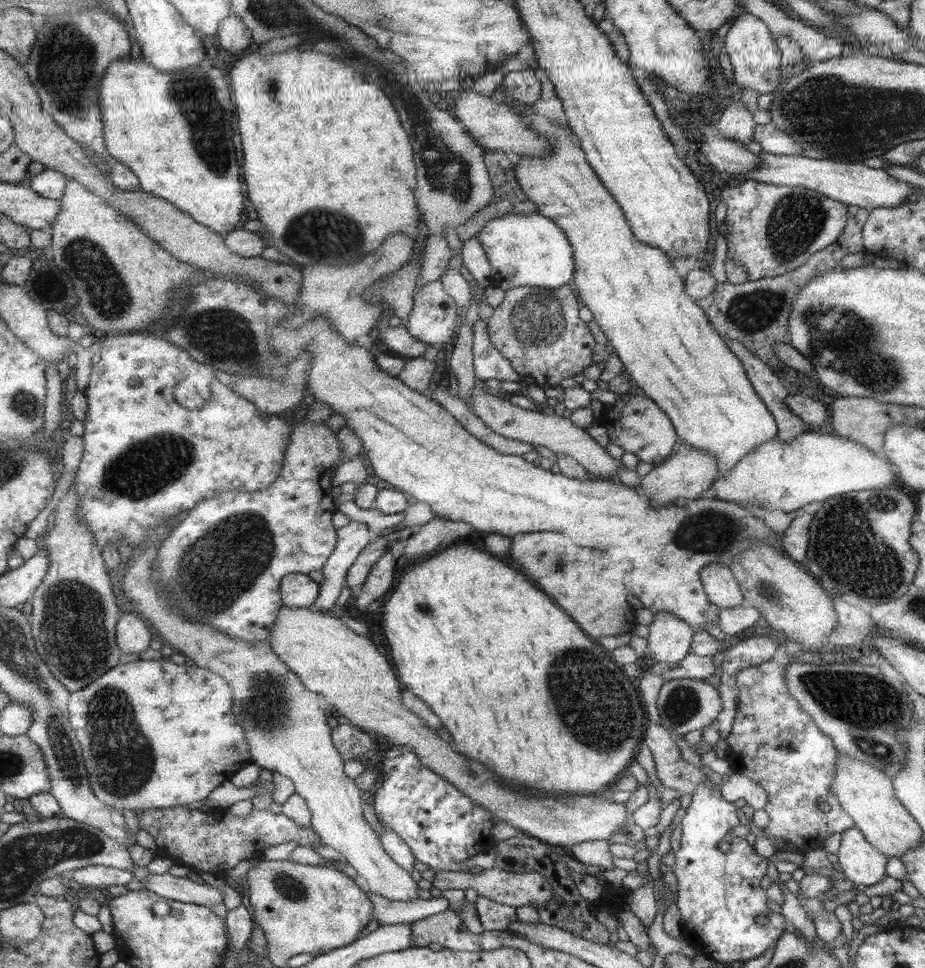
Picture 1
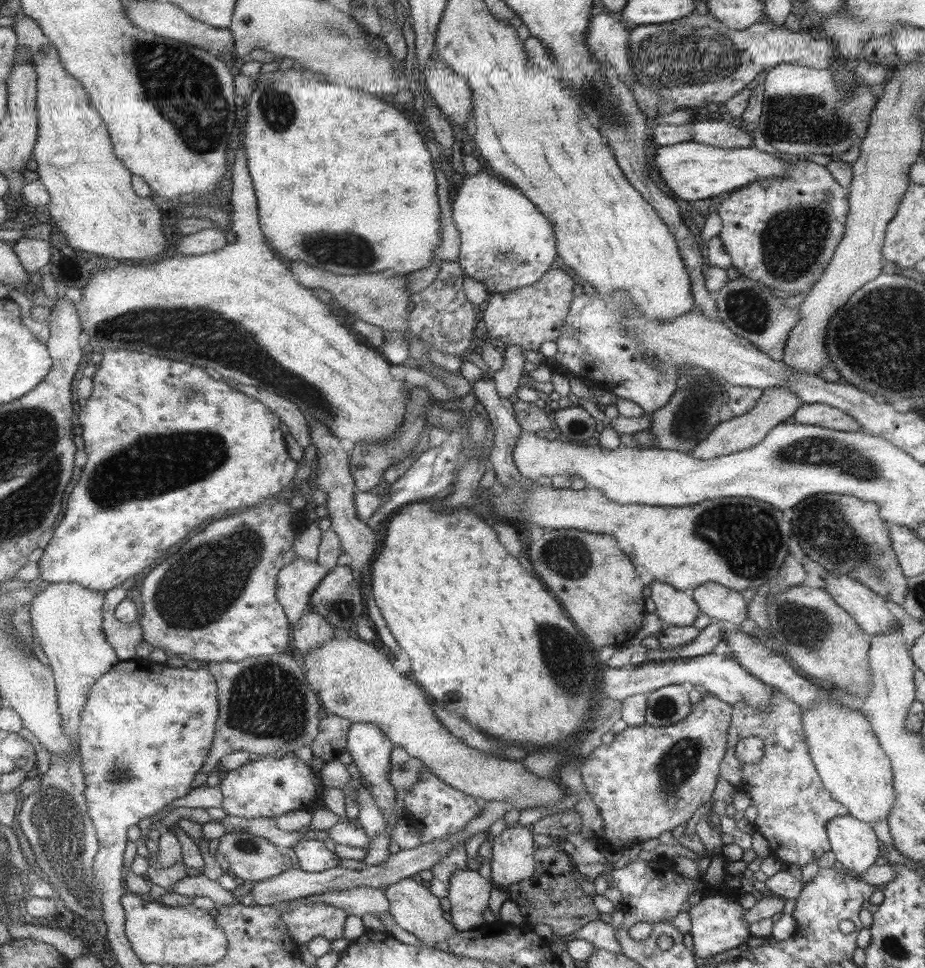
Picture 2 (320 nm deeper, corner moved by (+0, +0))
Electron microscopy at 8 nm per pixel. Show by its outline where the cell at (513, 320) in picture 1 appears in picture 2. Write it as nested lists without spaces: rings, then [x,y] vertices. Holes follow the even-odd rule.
[[[558,265],[553,270],[547,270],[530,285],[504,293],[490,294],[487,305],[481,310],[485,336],[489,340],[495,340],[502,347],[519,345],[523,350],[537,352],[542,342],[554,341],[562,332],[570,302],[574,300],[571,288],[573,288],[573,280],[563,272],[563,267]]]

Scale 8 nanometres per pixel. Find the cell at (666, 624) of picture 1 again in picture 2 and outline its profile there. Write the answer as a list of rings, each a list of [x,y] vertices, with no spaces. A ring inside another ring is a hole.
[[[651,581],[648,584],[650,588],[650,598],[655,604],[655,615],[661,620],[663,626],[691,626],[699,615],[697,604],[691,598],[691,592],[682,591],[672,587],[669,583]]]

